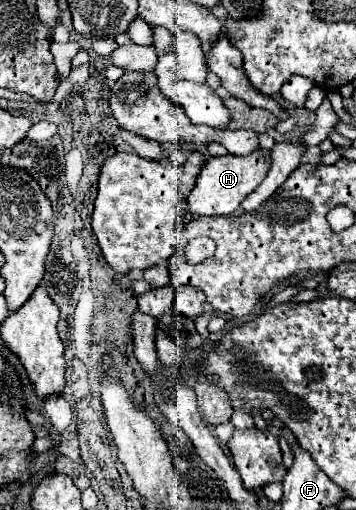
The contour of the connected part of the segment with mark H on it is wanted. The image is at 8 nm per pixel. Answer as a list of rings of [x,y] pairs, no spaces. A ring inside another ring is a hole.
[[[256,150],[248,156],[234,156],[226,154],[220,158],[208,158],[196,186],[186,198],[186,206],[182,208],[182,218],[192,220],[200,216],[230,216],[234,214],[242,200],[258,188],[270,168],[270,154],[264,150]]]

